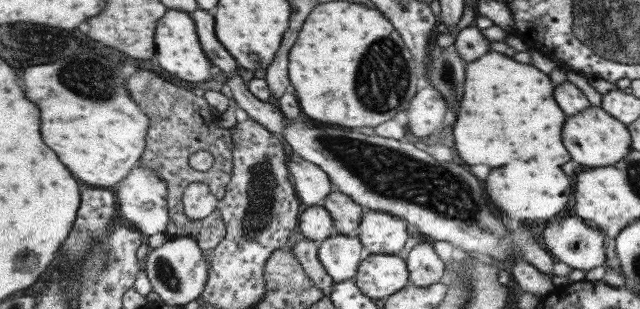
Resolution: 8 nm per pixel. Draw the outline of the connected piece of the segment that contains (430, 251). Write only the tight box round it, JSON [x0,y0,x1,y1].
[406,242,445,287]

